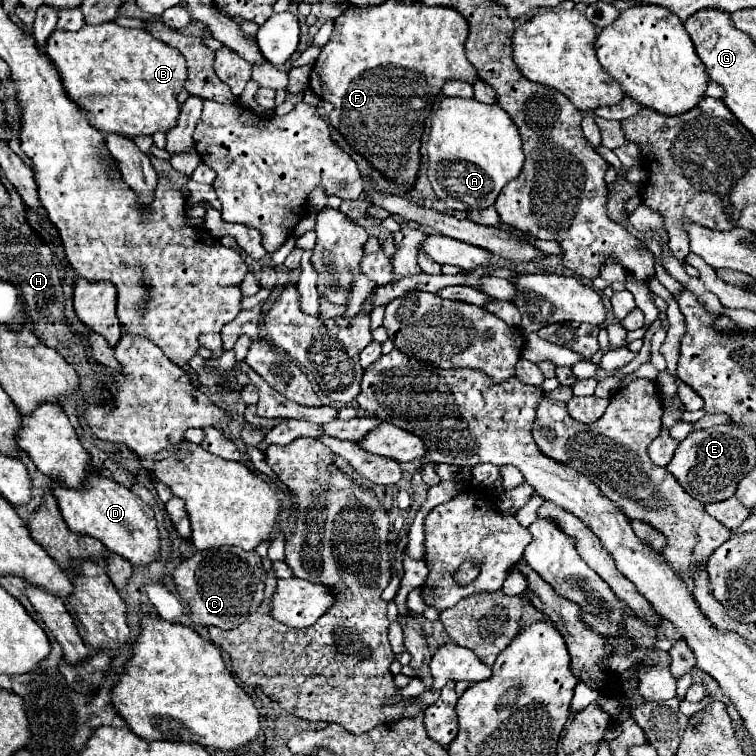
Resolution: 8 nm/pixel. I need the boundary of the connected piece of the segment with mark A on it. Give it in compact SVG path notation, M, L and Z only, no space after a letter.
M444 97L440 101L426 153L426 173L436 197L458 211L492 207L502 187L518 177L524 163L522 141L510 115L500 105L488 105L474 97Z

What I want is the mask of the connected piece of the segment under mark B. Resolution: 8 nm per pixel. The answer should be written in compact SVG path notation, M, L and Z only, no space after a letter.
M106 21L100 25L84 25L78 31L56 29L48 37L44 51L52 57L54 65L60 67L60 75L64 81L64 89L72 101L78 101L80 107L90 111L90 123L106 133L118 133L126 137L136 135L154 135L156 131L168 131L176 125L180 105L176 101L178 93L184 89L186 81L186 59L176 53L164 41L154 39L146 29L132 29L122 27L114 21Z

